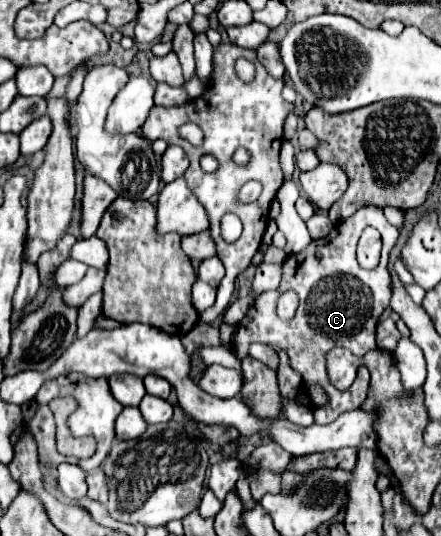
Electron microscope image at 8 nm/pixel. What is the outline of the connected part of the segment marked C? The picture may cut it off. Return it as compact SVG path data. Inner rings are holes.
M364 205L360 207L352 217L346 221L338 223L328 237L310 241L310 245L296 253L290 255L284 265L282 265L282 281L276 291L266 291L262 293L252 309L246 313L246 317L238 323L236 335L232 339L232 353L242 359L248 357L248 347L252 343L270 343L286 351L290 359L290 367L302 375L304 385L320 385L326 393L326 405L322 407L312 407L314 413L314 423L326 425L332 423L340 413L348 409L358 409L370 387L370 373L368 369L358 369L356 381L346 389L338 391L334 389L324 375L324 369L310 369L310 359L322 359L324 353L334 349L334 347L346 347L354 355L364 357L370 349L376 349L376 323L384 309L390 305L390 273L386 269L388 263L388 253L394 247L398 239L398 229L392 227L382 209L374 205ZM364 227L376 227L382 233L382 257L376 269L366 271L358 265L356 261L356 245L360 239L360 233ZM284 291L298 291L300 297L300 307L296 311L296 317L290 321L282 321L276 315L276 301L280 293Z

